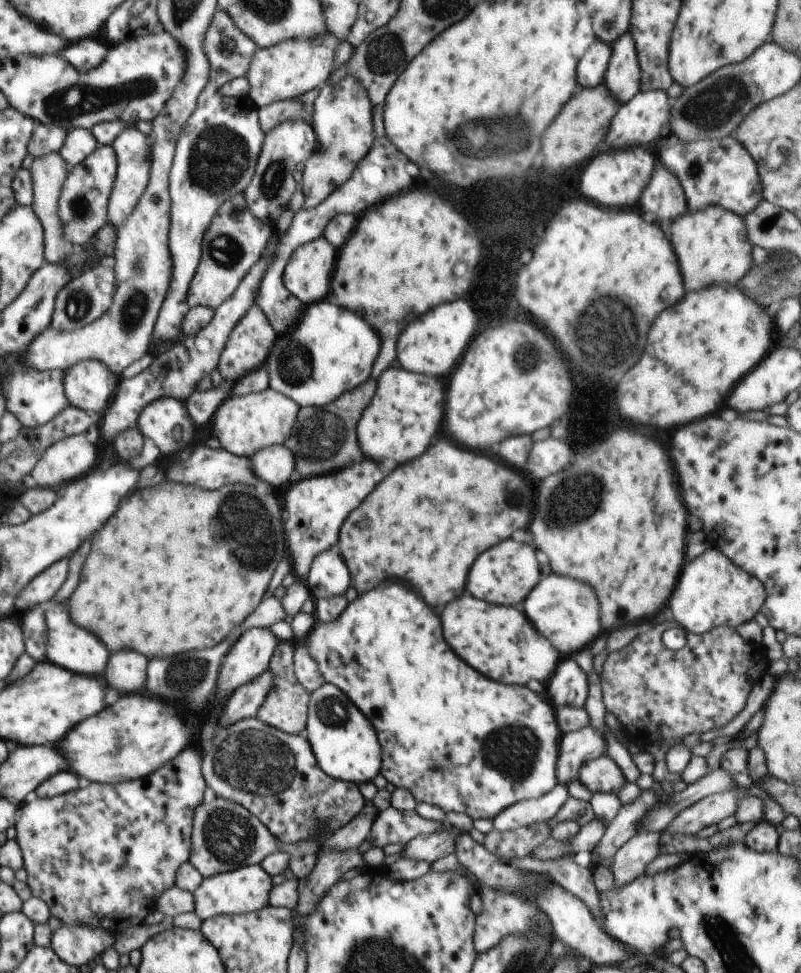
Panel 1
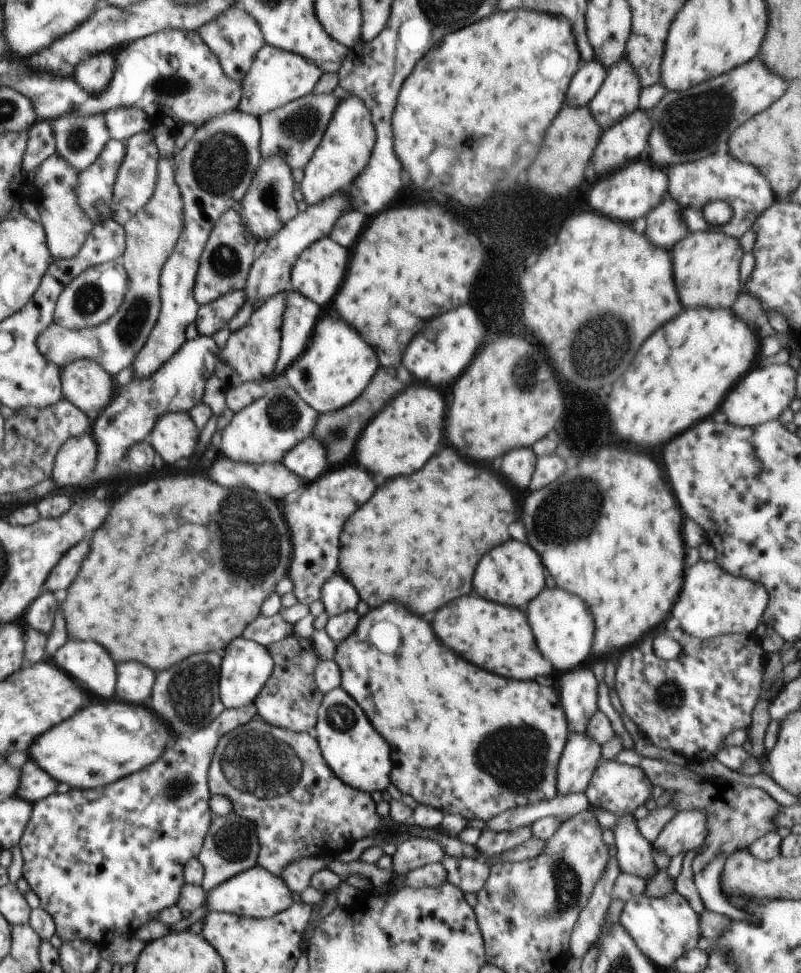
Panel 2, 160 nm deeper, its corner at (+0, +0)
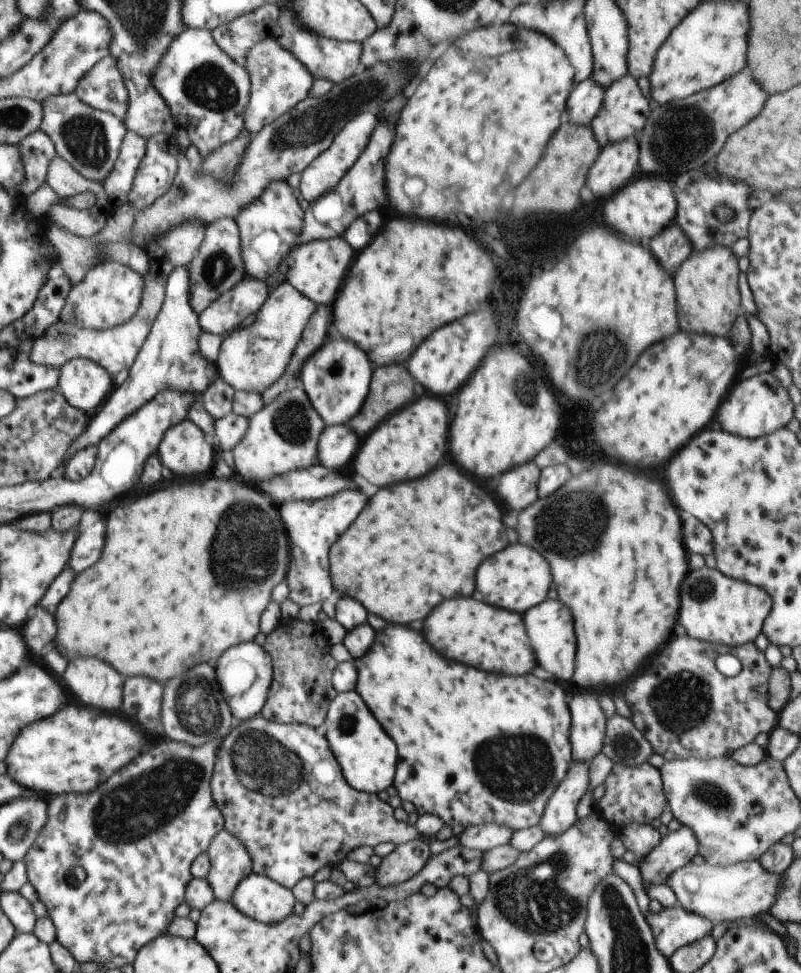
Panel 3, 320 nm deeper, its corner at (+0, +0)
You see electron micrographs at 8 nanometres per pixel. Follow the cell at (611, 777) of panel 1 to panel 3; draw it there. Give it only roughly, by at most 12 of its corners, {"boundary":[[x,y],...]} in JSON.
{"boundary":[[616,763],[596,802],[612,827],[667,807],[660,771]]}

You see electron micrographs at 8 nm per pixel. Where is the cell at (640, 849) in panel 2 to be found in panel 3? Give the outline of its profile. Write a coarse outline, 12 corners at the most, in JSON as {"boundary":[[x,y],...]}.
{"boundary":[[758,861],[688,863],[667,885],[715,925],[774,904],[781,875]]}

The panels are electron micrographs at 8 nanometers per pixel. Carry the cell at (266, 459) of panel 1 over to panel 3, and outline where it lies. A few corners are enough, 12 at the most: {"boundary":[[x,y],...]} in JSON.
{"boundary":[[348,425],[325,427],[318,465],[342,468],[362,440]]}

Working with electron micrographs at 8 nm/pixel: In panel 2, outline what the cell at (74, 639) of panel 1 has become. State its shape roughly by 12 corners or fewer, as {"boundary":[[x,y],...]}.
{"boundary":[[66,642],[54,664],[90,696],[114,698],[117,668],[94,642]]}

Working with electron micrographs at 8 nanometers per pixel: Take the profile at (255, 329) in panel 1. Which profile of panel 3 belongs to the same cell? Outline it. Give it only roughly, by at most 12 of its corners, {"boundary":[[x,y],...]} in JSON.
{"boundary":[[286,280],[215,361],[235,391],[285,374],[317,303]]}

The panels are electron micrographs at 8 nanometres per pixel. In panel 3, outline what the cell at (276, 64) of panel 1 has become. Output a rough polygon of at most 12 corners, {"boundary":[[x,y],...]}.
{"boundary":[[276,38],[246,55],[256,135],[309,96],[315,78]]}

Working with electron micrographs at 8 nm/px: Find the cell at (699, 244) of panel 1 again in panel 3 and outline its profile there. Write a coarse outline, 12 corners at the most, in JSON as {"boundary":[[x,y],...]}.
{"boundary":[[693,251],[676,272],[680,330],[728,336],[738,258]]}

